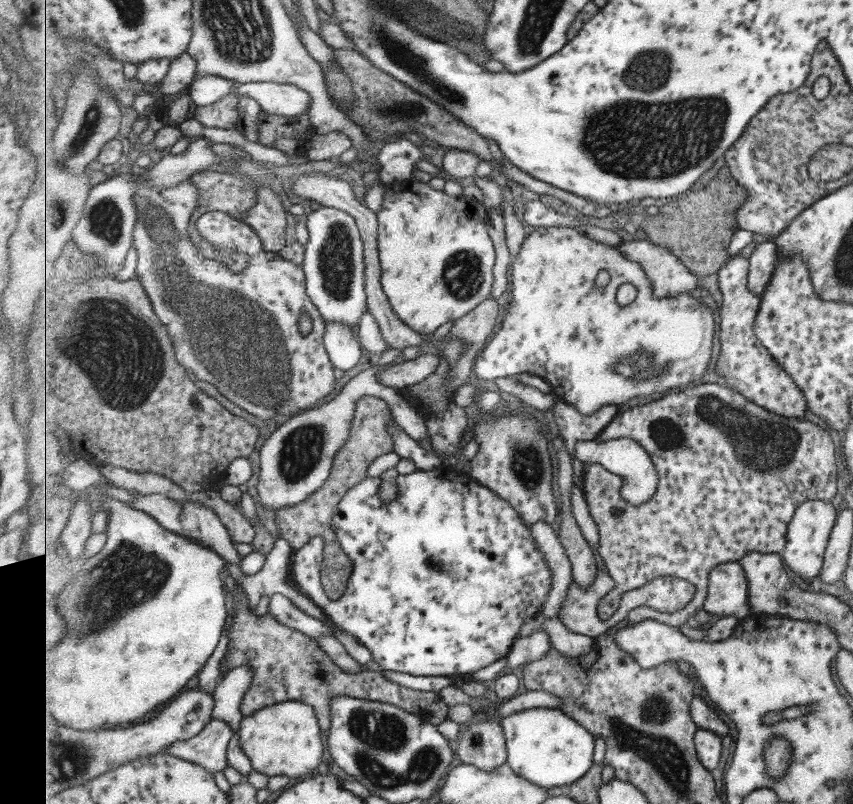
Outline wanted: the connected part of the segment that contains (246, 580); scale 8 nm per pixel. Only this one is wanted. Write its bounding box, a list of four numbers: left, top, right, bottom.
[225,537,328,620]

